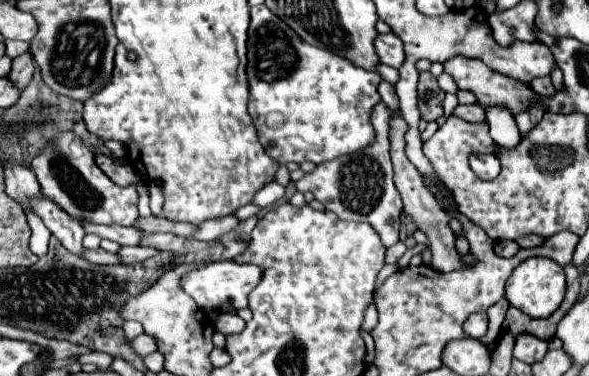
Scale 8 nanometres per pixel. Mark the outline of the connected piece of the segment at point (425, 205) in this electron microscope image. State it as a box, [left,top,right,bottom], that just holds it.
[390,112,466,272]

